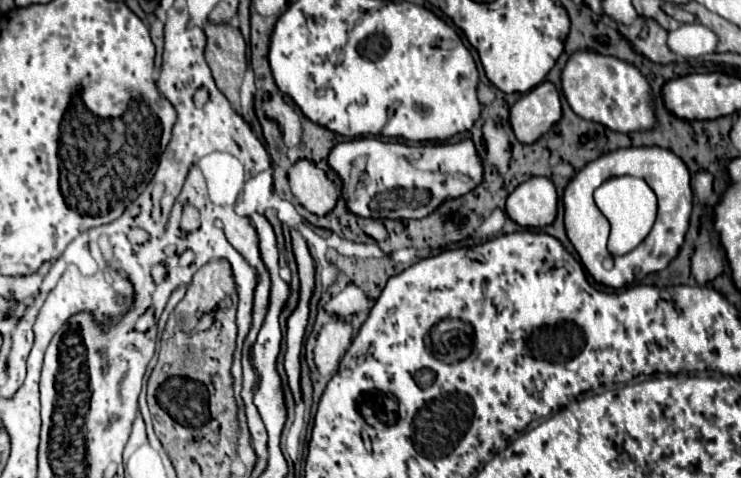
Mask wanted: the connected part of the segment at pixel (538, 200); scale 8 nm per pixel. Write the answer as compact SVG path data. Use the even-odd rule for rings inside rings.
M531 177L507 199L507 215L521 227L543 229L557 217L557 191L551 179Z

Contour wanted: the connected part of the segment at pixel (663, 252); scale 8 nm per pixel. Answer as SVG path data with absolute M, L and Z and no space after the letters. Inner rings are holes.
M627 147L627 149L617 149L611 153L605 153L597 157L595 161L587 163L565 187L563 193L563 205L565 205L565 229L567 237L573 243L581 263L589 271L589 275L611 289L623 289L625 283L631 285L639 279L643 279L649 273L663 271L679 253L685 233L689 229L689 217L691 217L691 199L693 191L689 185L689 169L687 165L669 149L661 147ZM621 175L633 175L641 177L647 181L647 185L655 191L657 201L659 201L659 213L657 221L651 229L651 233L645 237L645 241L635 247L633 251L625 255L613 255L607 249L607 221L597 219L595 221L595 201L593 201L593 191L607 179L611 177L621 177Z

